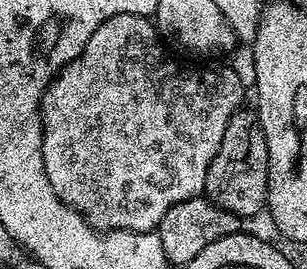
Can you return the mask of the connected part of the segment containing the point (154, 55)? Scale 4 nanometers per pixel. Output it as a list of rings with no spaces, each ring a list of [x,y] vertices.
[[[114,16],[92,32],[84,52],[66,65],[42,97],[42,151],[48,184],[95,230],[154,232],[170,208],[199,197],[206,189],[208,168],[220,152],[224,128],[243,105],[244,88],[233,68],[193,70],[173,62],[169,52],[149,17]]]

